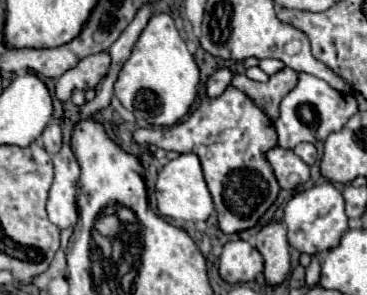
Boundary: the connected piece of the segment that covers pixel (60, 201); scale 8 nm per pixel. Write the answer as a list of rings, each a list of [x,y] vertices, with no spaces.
[[[63,144],[63,148],[53,156],[53,166],[55,166],[55,180],[49,190],[47,214],[49,220],[63,230],[75,226],[79,220],[75,204],[79,164],[69,144]]]

